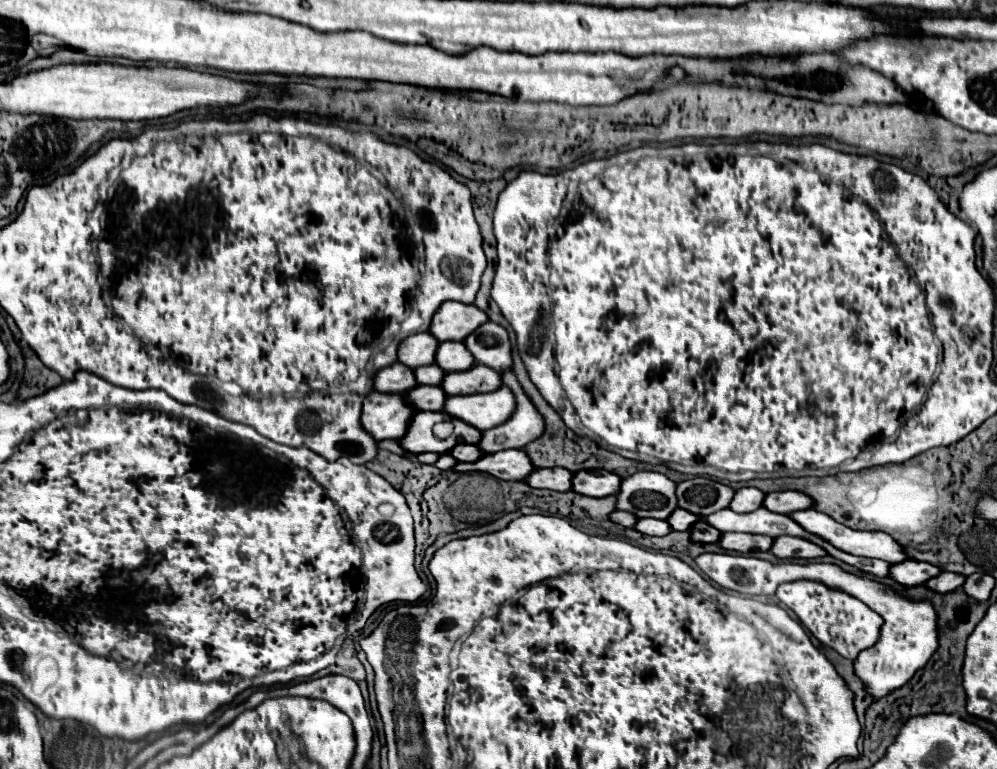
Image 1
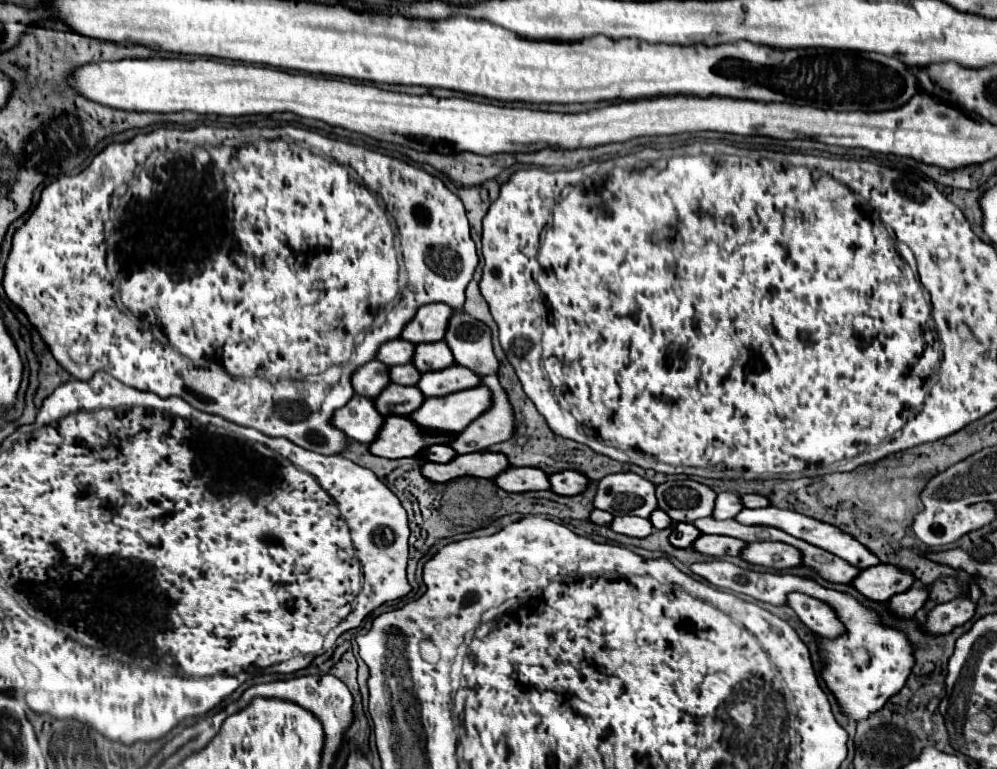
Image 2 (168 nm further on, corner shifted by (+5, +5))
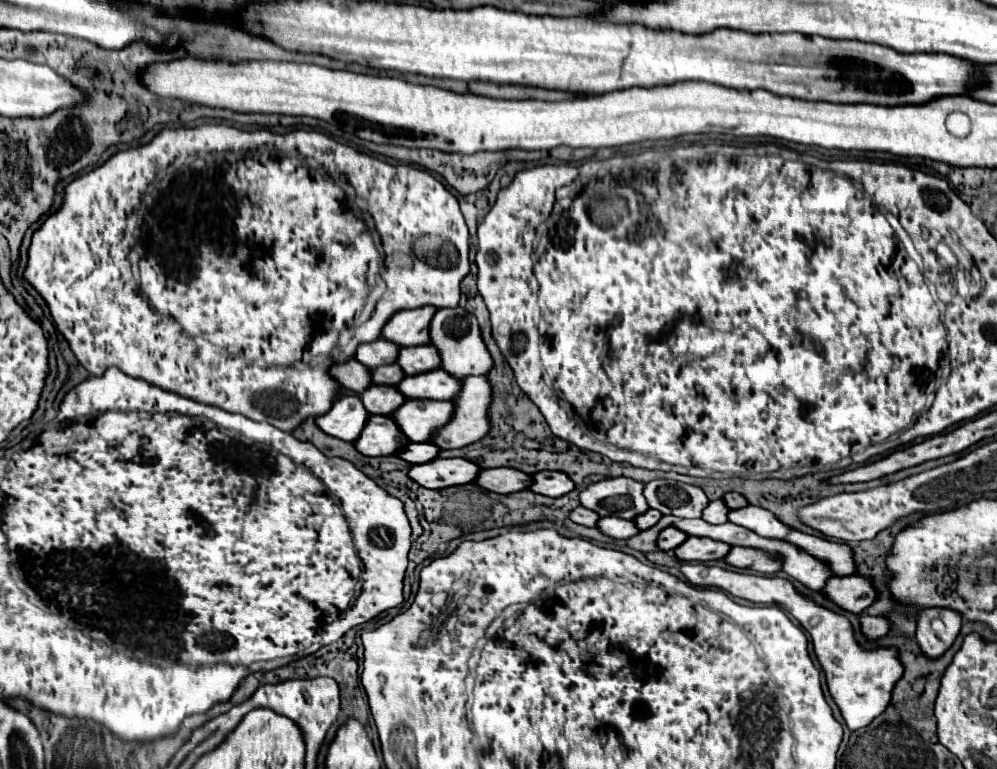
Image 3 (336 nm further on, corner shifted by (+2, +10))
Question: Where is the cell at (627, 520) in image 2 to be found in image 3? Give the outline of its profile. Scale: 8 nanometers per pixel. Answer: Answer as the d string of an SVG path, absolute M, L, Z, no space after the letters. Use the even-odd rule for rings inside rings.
M608 516L608 518L600 518L600 522L596 524L600 528L602 534L610 536L610 538L632 538L634 534L638 534L638 528L632 520L622 520L622 518L614 518L614 516Z

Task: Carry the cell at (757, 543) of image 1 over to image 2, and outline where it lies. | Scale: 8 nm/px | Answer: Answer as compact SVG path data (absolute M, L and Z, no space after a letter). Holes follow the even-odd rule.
M699 535L693 547L711 557L725 557L725 555L741 555L747 543L739 539L731 539L725 535Z

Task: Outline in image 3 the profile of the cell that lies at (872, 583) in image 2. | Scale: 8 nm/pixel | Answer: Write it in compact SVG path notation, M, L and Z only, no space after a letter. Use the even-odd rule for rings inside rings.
M832 576L822 588L822 594L842 610L852 614L860 614L876 600L872 582L862 576L844 576L844 578Z

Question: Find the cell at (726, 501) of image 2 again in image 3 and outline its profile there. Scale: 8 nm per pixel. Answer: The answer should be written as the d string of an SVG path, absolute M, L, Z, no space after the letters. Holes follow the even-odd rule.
M714 500L704 508L702 518L710 524L724 524L728 520L726 514L728 514L728 510L726 510L726 506L722 506L722 500Z

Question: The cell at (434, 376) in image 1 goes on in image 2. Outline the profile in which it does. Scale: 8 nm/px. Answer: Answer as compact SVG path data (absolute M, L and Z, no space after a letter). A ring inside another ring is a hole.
M413 363L391 367L391 373L389 375L391 375L391 381L393 383L399 383L399 385L415 385L421 379L421 373L415 371L415 365Z

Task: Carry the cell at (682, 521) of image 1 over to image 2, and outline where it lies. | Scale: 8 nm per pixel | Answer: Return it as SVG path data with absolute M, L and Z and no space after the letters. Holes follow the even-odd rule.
M655 509L655 511L651 513L649 521L653 523L653 527L655 527L655 529L665 529L665 527L669 527L669 525L673 523L673 521L671 521L671 517L669 517L665 511L661 511L661 509Z

